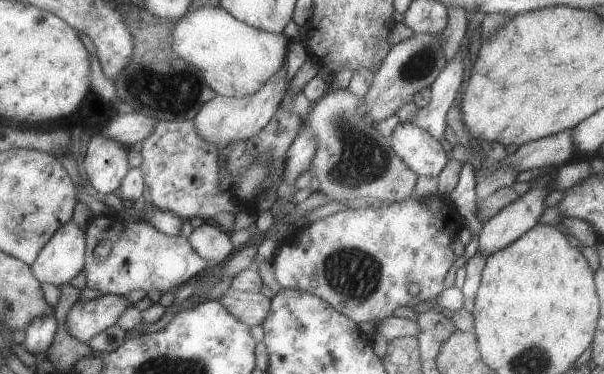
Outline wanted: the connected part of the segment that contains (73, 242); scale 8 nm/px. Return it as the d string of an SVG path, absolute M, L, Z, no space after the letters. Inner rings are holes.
M70 219L57 227L29 266L32 275L40 283L51 283L57 287L69 283L78 275L84 260L85 229Z

